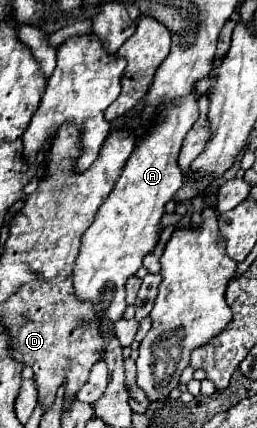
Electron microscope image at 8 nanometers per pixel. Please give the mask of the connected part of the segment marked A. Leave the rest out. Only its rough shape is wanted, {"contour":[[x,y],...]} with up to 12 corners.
{"contour":[[192,91],[160,103],[82,237],[74,289],[104,325],[158,243]]}

